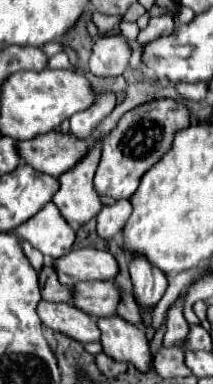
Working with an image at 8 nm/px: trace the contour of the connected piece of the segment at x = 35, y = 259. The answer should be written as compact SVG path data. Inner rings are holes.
M23 241L23 251L25 251L25 255L29 257L31 265L39 271L39 269L43 267L43 255L41 255L37 249L33 249L33 245L27 245L27 241Z

